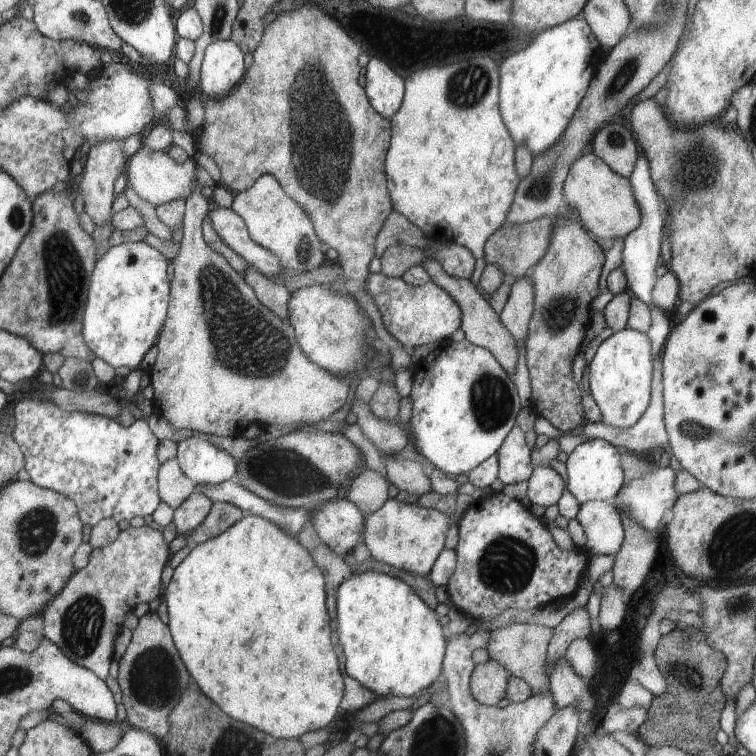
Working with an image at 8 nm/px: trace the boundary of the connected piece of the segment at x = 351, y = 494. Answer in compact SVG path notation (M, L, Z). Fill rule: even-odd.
M367 469L358 474L345 496L358 510L368 516L378 510L388 497L396 497L400 489L379 472Z

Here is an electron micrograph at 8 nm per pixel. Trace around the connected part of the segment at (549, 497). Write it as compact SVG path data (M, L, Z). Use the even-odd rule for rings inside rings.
M551 466L534 468L532 476L527 481L527 495L531 504L540 504L545 508L560 500L566 486L564 478Z

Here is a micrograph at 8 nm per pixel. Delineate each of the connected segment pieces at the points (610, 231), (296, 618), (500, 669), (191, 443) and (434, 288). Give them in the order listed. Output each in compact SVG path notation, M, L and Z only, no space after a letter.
M586 150L581 158L573 164L568 178L565 180L565 201L572 210L576 211L586 229L593 233L599 240L624 238L641 223L641 207L637 203L637 197L634 196L633 190L630 190L630 183L629 178L620 176L609 167L609 164L606 164L606 161L603 161L593 152Z
M250 514L234 523L228 531L213 539L200 543L175 568L171 581L166 587L164 597L167 600L169 620L166 622L173 633L173 640L189 672L192 680L206 692L213 704L217 704L228 716L237 721L252 725L274 738L299 738L304 733L330 726L334 716L338 714L340 700L344 698L344 682L338 664L338 656L330 642L330 616L327 608L327 582L325 573L321 571L311 553L298 541L298 538L287 533L282 527L262 515Z
M488 659L474 667L469 683L473 697L480 703L494 707L507 696L509 672L503 664Z
M207 433L190 435L177 442L177 446L179 465L196 486L234 479L239 470L239 460L212 444Z
M381 272L370 274L365 287L379 306L387 332L406 349L413 350L421 344L448 341L448 338L460 328L463 312L458 300L434 281L414 286L402 280L402 277L389 277Z

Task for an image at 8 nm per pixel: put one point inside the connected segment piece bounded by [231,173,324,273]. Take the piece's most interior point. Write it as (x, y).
(275, 220)

